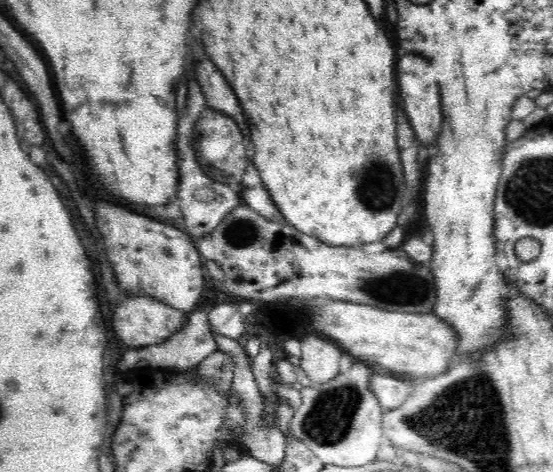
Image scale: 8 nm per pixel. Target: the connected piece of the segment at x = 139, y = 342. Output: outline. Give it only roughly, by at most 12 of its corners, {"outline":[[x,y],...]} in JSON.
{"outline":[[125,295],[111,325],[127,348],[169,342],[185,312]]}

